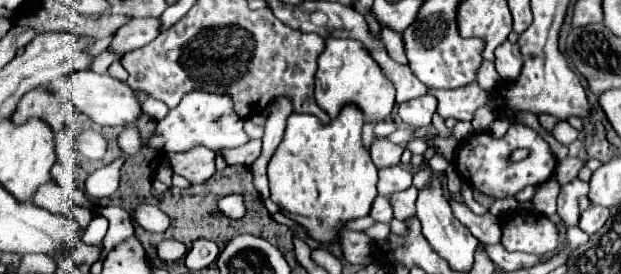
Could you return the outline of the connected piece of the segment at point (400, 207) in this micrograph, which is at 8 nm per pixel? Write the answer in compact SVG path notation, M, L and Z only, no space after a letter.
M410 187L406 191L400 191L400 193L390 195L390 203L394 207L394 217L396 219L410 221L410 217L416 217L416 213L414 213L416 195L418 195L418 189L416 187Z

